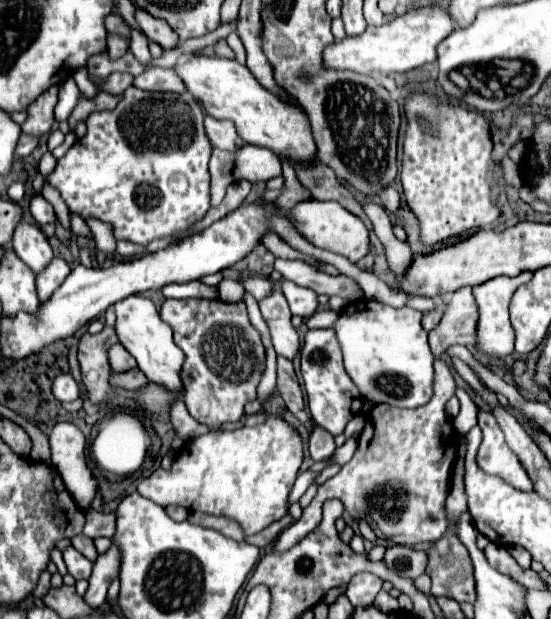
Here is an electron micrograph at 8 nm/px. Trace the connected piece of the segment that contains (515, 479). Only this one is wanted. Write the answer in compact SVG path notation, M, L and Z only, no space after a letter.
M485 410L479 412L479 428L483 432L483 444L477 454L479 468L487 474L501 476L509 486L519 488L521 492L531 492L533 482L529 480L525 468L521 468L517 456L503 442L503 432L495 418Z

